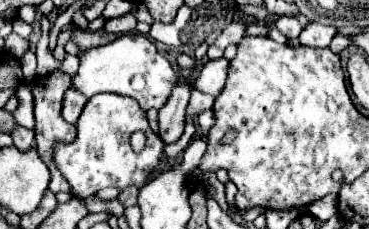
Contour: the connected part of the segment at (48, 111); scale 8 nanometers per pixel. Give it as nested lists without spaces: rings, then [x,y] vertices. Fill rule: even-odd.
[[[54,69],[50,75],[42,77],[42,81],[34,83],[32,87],[32,93],[34,93],[34,117],[36,117],[36,127],[34,127],[34,133],[36,133],[36,149],[38,149],[38,155],[42,157],[42,161],[48,165],[50,169],[50,189],[54,193],[60,193],[60,191],[70,191],[70,185],[66,183],[66,179],[62,177],[62,173],[54,167],[54,161],[52,161],[52,147],[56,141],[72,141],[74,135],[76,135],[76,125],[70,125],[62,119],[62,113],[60,113],[60,107],[62,107],[62,99],[64,99],[64,93],[70,89],[72,85],[72,79],[70,75]]]

